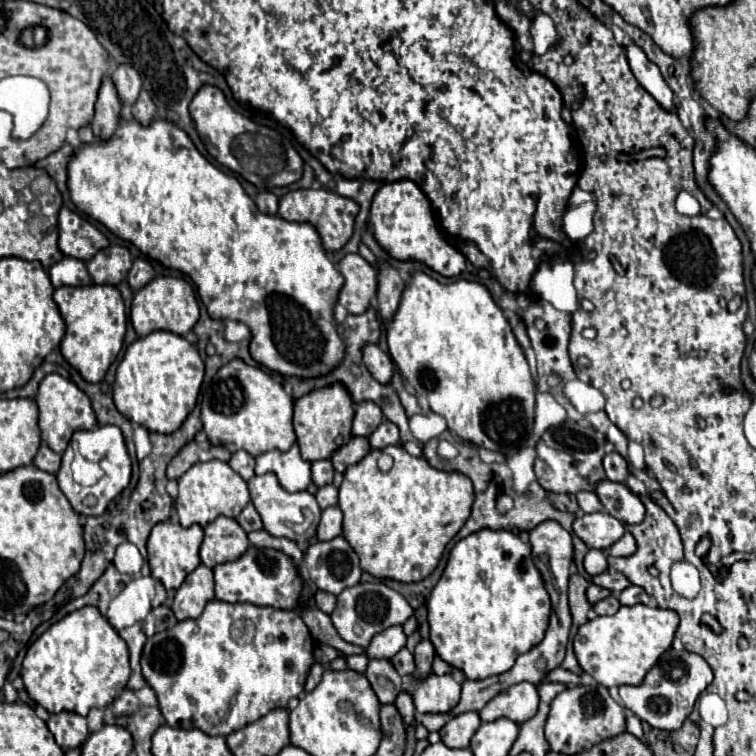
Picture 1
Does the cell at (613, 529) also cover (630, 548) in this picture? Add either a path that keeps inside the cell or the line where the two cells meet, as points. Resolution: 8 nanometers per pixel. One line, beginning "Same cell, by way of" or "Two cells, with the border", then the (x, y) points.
Two cells, with the border (607, 552), (616, 541), (622, 538), (622, 535), (627, 530)

